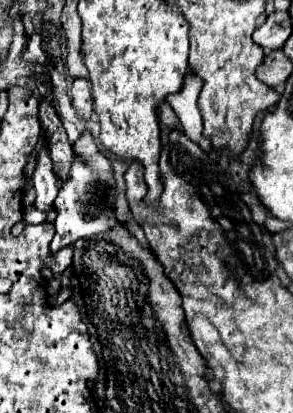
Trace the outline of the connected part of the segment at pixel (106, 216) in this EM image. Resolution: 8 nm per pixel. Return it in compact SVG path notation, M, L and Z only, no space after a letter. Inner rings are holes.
M88 130L82 132L82 136L72 144L72 148L74 148L76 160L70 166L68 180L62 182L60 192L54 200L54 210L58 216L54 220L56 234L54 234L54 240L50 244L50 250L60 250L60 248L76 242L78 238L88 238L88 236L108 232L116 224L116 220L114 220L116 180L112 176L110 160L98 150L98 146L96 146L96 142ZM94 182L106 182L106 196L96 192Z

